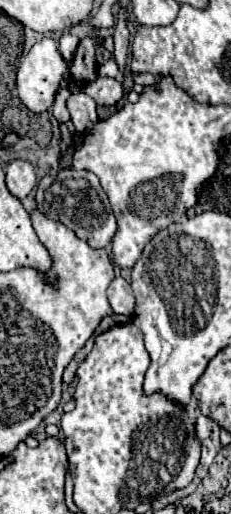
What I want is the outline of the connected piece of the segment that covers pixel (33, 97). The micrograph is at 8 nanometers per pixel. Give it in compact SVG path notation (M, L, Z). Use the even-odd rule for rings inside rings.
M41 39L37 41L27 55L21 57L19 61L19 69L17 69L17 91L19 91L19 99L23 101L23 105L27 109L31 109L33 113L43 113L49 111L59 87L59 81L69 73L69 63L61 57L57 43L53 39Z

